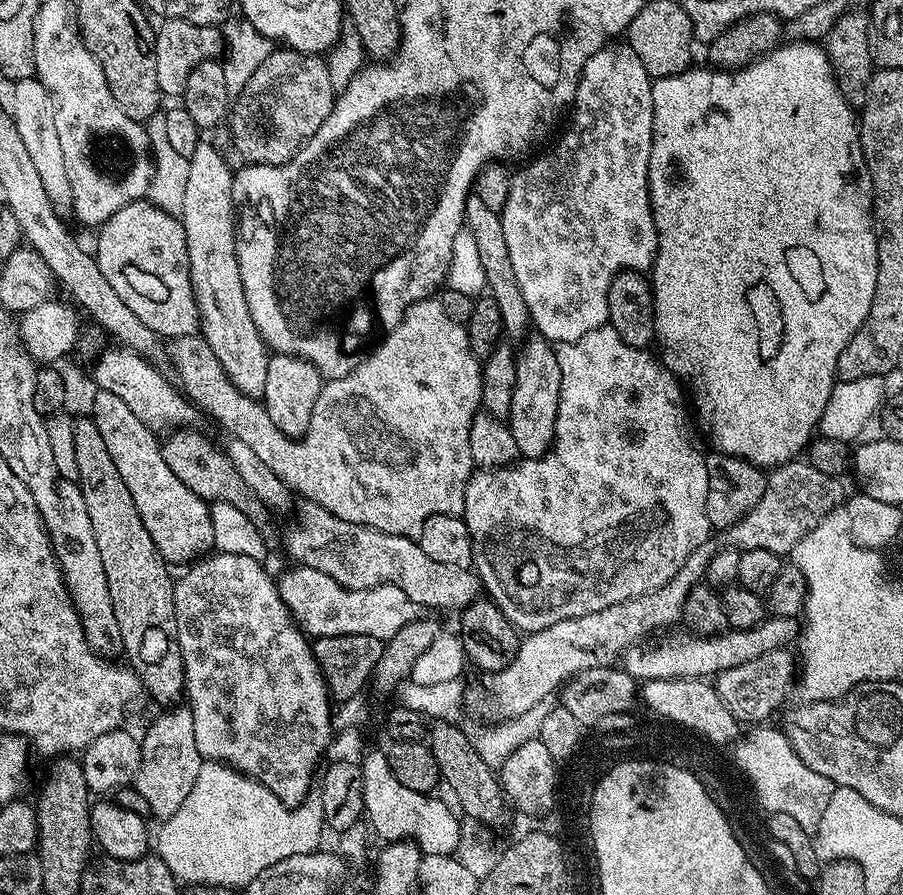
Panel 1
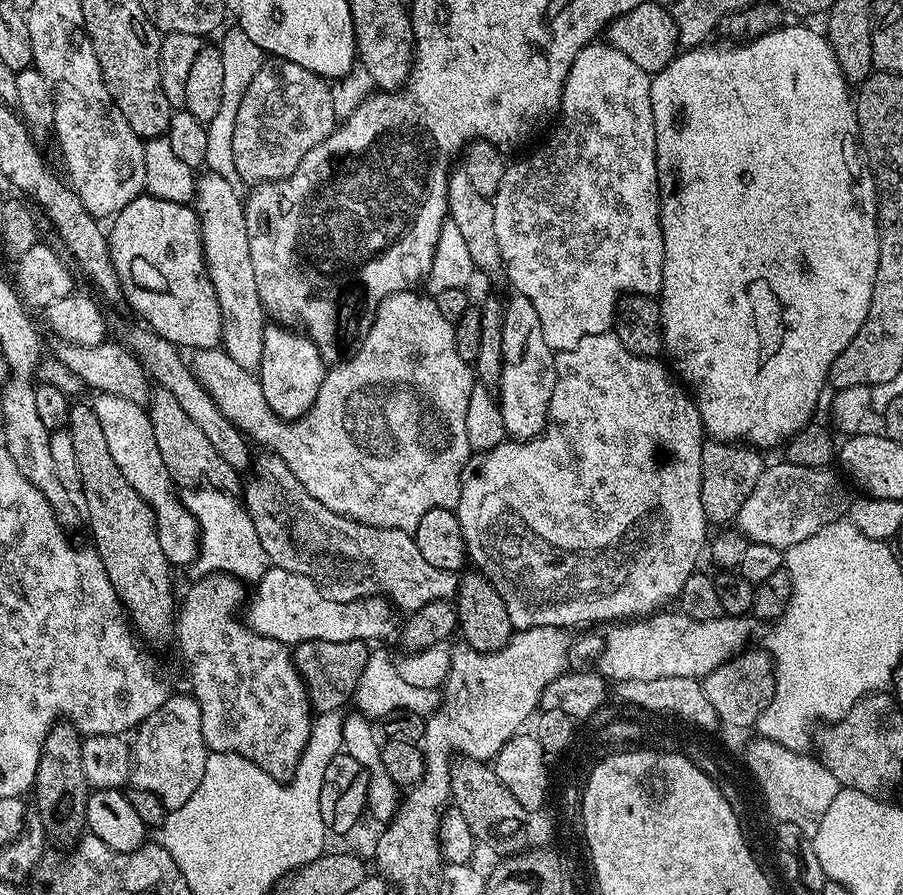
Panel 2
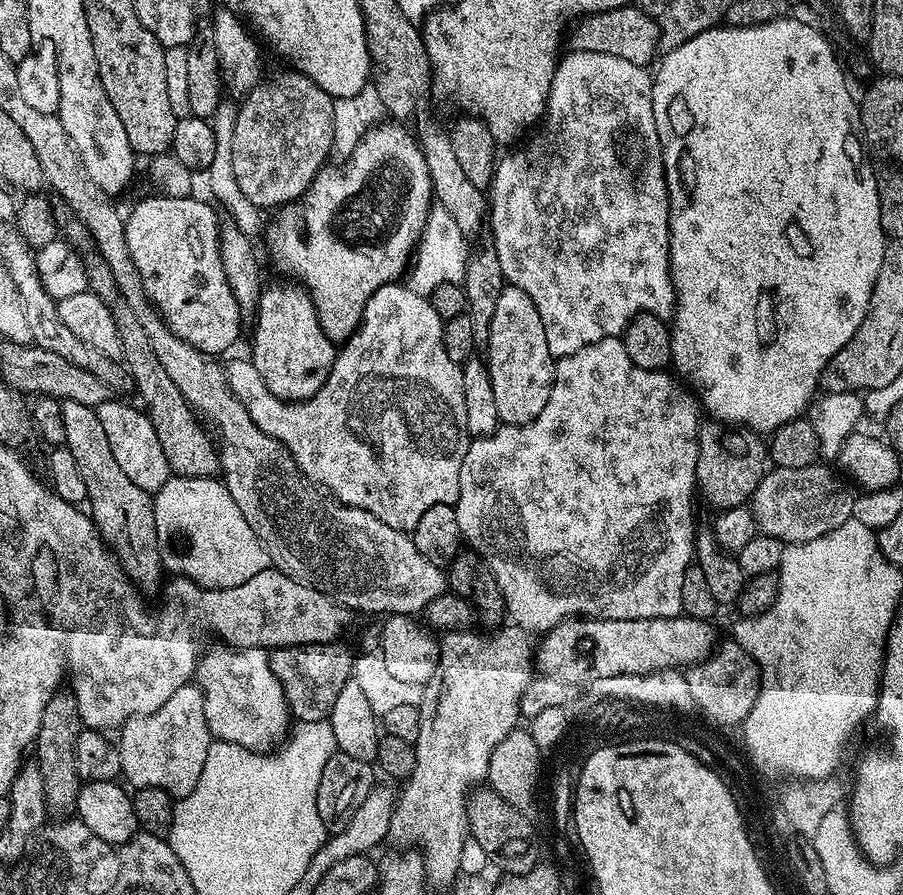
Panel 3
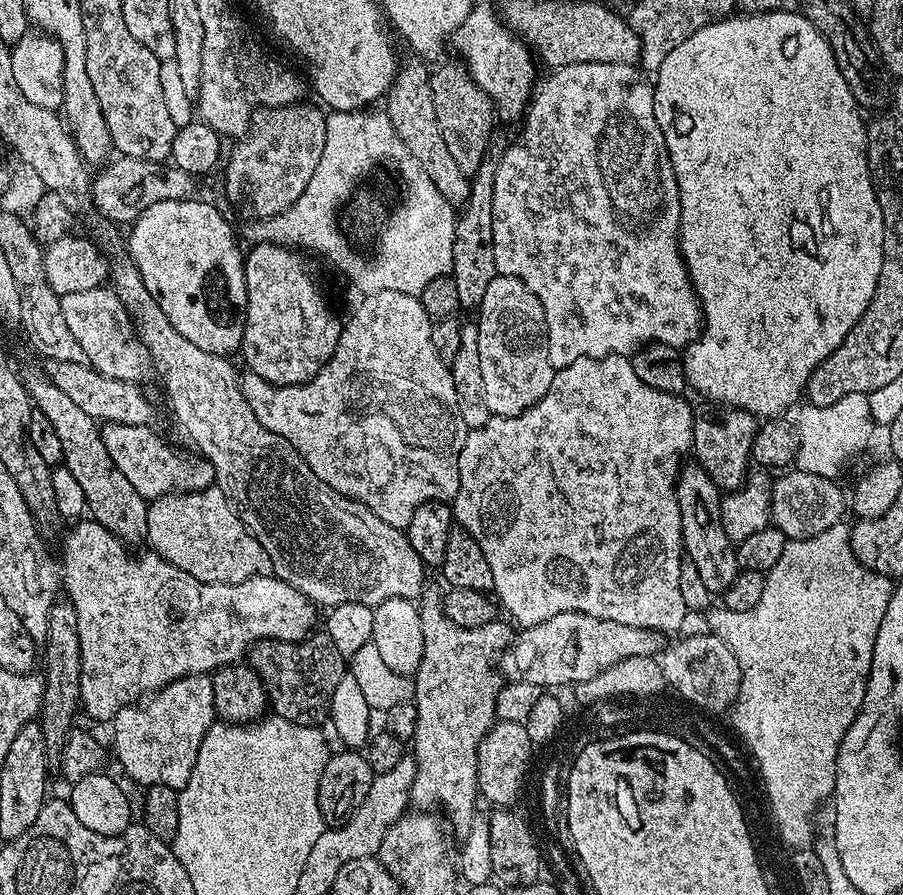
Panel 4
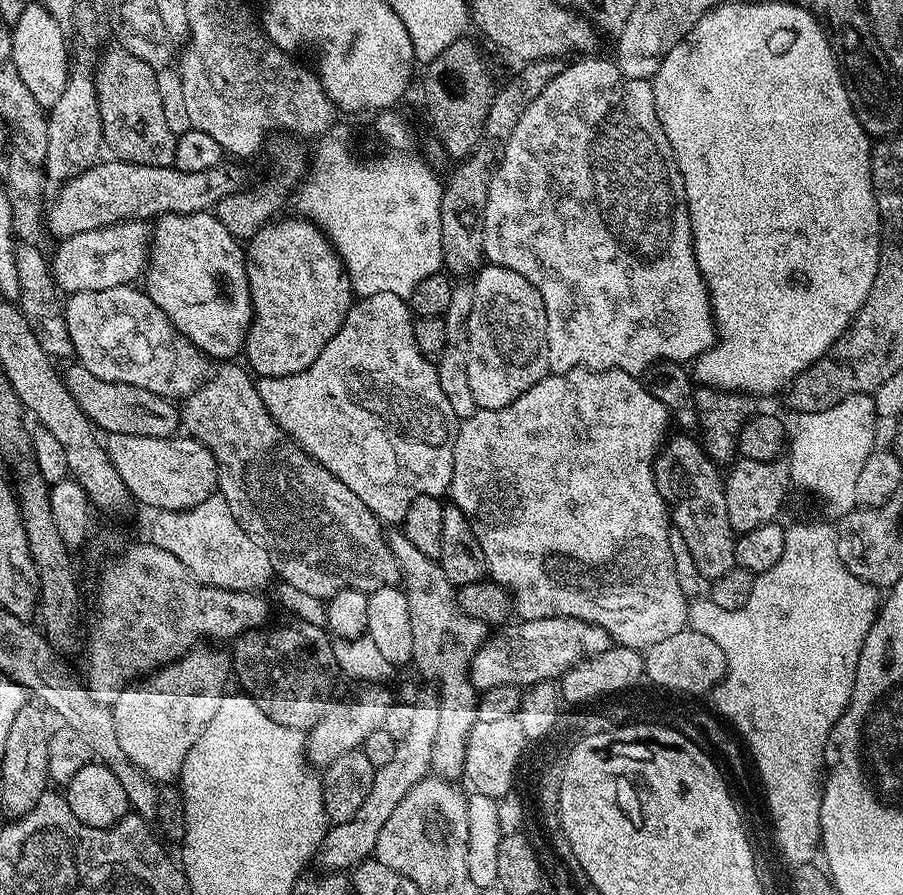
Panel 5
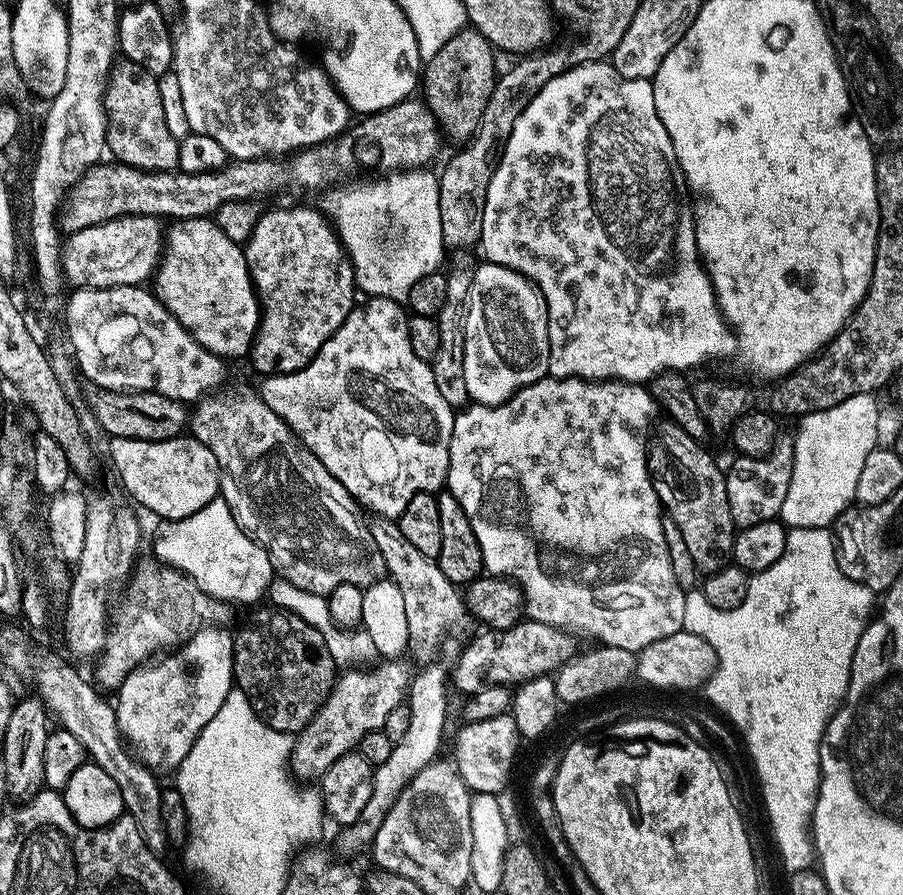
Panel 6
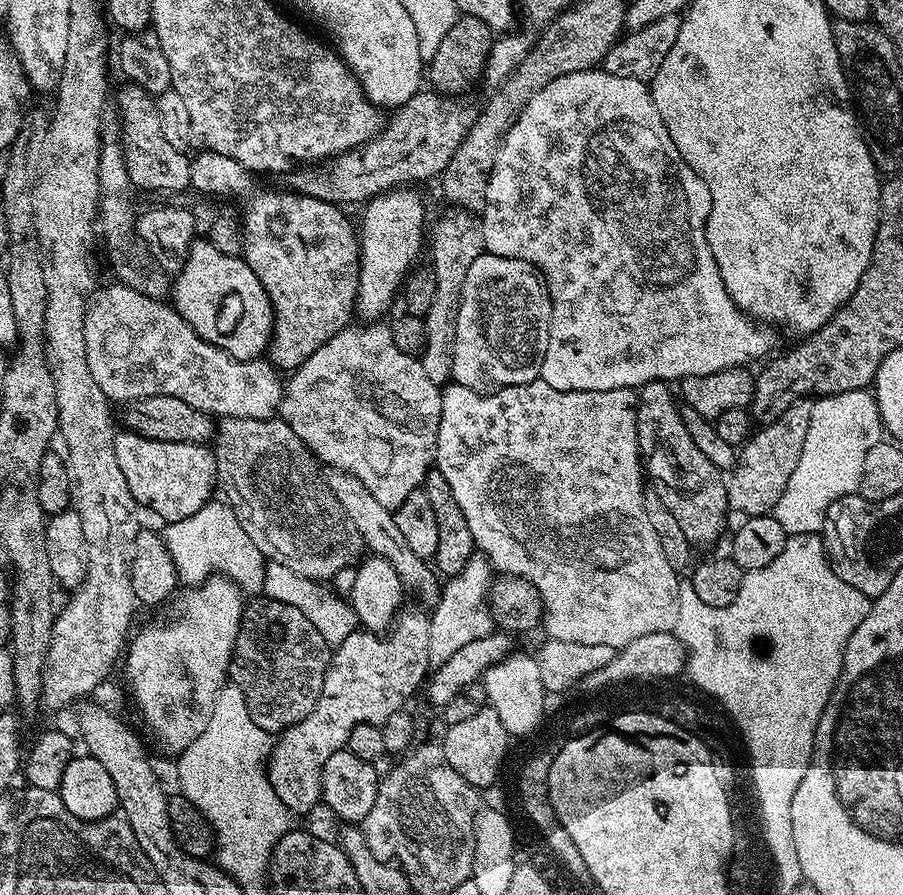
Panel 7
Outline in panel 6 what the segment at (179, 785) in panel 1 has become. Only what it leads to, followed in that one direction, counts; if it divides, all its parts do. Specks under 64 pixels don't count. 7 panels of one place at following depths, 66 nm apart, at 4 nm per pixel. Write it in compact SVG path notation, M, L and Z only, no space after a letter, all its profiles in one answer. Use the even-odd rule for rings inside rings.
M197 627L175 650L161 655L161 660L140 663L121 682L114 699L116 721L136 759L147 768L179 768L198 734L206 730L206 722L218 714L222 702L234 690L233 639L233 633L224 628Z

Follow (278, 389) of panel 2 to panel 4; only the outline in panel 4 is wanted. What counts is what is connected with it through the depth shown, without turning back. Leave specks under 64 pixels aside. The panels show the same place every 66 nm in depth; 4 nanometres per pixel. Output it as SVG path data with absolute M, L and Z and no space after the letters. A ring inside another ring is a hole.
M253 243L251 248L252 253L249 251L244 258L248 305L244 315L244 337L238 349L239 355L244 355L243 367L258 374L258 378L266 378L266 382L278 386L304 384L312 380L334 354L342 327L341 317L332 313L323 290L316 285L316 280L312 277L307 262L299 256L299 251L282 244Z

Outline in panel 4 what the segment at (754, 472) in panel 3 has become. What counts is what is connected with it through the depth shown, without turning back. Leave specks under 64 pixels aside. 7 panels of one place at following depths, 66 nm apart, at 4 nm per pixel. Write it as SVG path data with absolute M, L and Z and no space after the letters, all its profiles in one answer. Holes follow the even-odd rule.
M708 402L705 405L705 408L697 407L692 413L691 455L694 457L695 463L699 464L702 470L706 470L706 474L710 474L710 478L721 490L730 493L736 488L740 488L750 475L748 464L753 463L752 443L756 437L758 420L757 417L741 408L730 408L726 404L717 404L715 402Z

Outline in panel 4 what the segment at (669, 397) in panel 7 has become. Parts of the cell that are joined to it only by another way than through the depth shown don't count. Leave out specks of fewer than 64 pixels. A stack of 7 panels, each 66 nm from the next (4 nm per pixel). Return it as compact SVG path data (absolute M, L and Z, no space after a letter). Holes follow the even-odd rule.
M688 463L681 467L676 482L678 510L682 518L682 548L693 560L706 589L711 594L723 594L742 569L736 557L736 545L726 538L726 530L722 527L722 490L699 464Z

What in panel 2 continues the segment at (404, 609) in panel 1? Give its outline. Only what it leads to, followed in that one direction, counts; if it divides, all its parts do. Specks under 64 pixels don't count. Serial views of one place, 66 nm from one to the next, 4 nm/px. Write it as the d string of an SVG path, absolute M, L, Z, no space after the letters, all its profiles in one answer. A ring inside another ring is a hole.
M272 566L260 580L255 581L256 593L247 601L246 623L252 631L274 638L289 646L302 642L350 642L351 640L384 640L398 628L397 609L383 596L366 600L338 602L326 595L317 584L302 574Z

